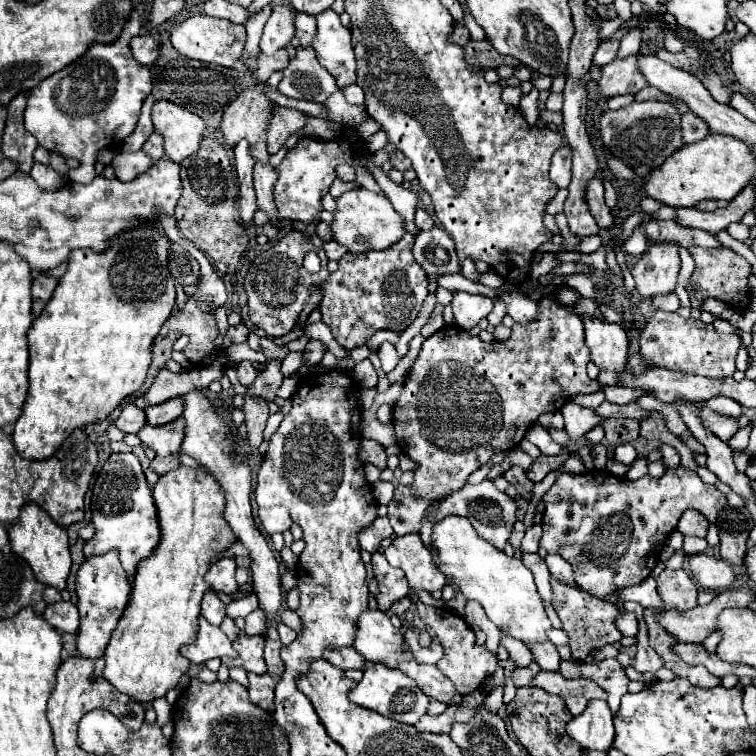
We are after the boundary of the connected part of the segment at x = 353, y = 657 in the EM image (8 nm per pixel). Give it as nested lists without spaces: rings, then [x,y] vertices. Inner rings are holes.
[[[332,649],[332,653],[324,655],[326,661],[330,661],[334,667],[346,671],[346,669],[364,669],[366,667],[366,659],[354,649]]]

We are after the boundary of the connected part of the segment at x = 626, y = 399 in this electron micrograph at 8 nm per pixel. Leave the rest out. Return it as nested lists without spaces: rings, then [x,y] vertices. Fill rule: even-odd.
[[[602,387],[604,389],[604,397],[606,401],[610,403],[618,403],[618,405],[624,405],[624,403],[630,403],[634,399],[638,399],[640,395],[644,393],[636,393],[636,389],[624,389],[624,387]]]

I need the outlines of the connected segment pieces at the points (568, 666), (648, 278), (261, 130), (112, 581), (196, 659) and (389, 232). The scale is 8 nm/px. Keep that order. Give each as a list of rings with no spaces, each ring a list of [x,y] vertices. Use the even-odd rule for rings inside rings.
[[[604,659],[600,663],[580,663],[580,661],[562,661],[560,673],[566,679],[590,679],[596,685],[600,685],[608,693],[608,705],[612,713],[616,715],[620,707],[622,695],[628,693],[630,679],[626,677],[622,665],[616,659]]]
[[[656,243],[630,269],[636,281],[636,291],[646,297],[674,293],[678,271],[680,271],[680,257],[678,257],[678,245],[674,243]]]
[[[264,83],[244,89],[236,101],[226,107],[220,123],[226,145],[234,147],[236,141],[246,139],[250,141],[252,157],[258,161],[268,161],[270,157],[266,151],[266,133],[276,109],[276,103],[268,99],[264,89]]]
[[[112,549],[104,555],[86,557],[78,575],[76,575],[76,591],[78,591],[78,611],[80,611],[80,629],[78,629],[78,651],[82,657],[96,659],[104,655],[106,645],[110,643],[112,629],[116,621],[126,609],[130,595],[130,579],[118,559],[118,551]]]
[[[200,617],[200,631],[196,641],[192,645],[184,645],[180,653],[196,665],[204,665],[214,657],[236,657],[232,641],[220,631],[220,627],[212,627],[204,617]]]
[[[360,187],[360,189],[346,191],[336,199],[336,203],[338,203],[338,211],[332,223],[334,239],[346,245],[348,251],[352,253],[364,253],[370,249],[388,249],[406,233],[400,213],[392,207],[390,199],[382,193],[374,193]]]

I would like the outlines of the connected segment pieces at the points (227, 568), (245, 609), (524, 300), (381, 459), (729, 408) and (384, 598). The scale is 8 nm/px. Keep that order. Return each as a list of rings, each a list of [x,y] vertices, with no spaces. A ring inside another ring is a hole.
[[[222,557],[220,561],[216,561],[212,565],[212,569],[208,571],[206,581],[216,591],[224,591],[224,593],[232,595],[234,591],[238,591],[238,583],[234,579],[234,571],[236,571],[236,561],[230,559],[230,557]]]
[[[254,593],[244,595],[242,599],[232,601],[226,609],[228,609],[228,611],[226,611],[226,613],[228,613],[228,617],[232,617],[232,619],[236,619],[236,617],[246,617],[246,615],[250,615],[254,609],[258,609],[256,595],[254,595]]]
[[[512,291],[512,293],[506,293],[502,295],[502,299],[506,301],[508,305],[508,315],[520,323],[520,325],[528,325],[532,321],[536,321],[536,315],[538,315],[538,301],[536,299],[530,299],[518,291]]]
[[[364,439],[364,441],[362,441],[360,459],[362,459],[364,463],[374,463],[374,465],[380,467],[380,469],[386,467],[386,453],[384,453],[384,447],[378,445],[376,441],[370,441],[370,439]]]
[[[712,397],[712,399],[706,401],[706,407],[714,409],[720,415],[732,417],[732,419],[740,419],[742,417],[742,407],[736,401],[728,399],[728,397]]]
[[[372,553],[372,567],[374,577],[378,579],[380,593],[378,593],[378,607],[386,611],[394,601],[406,597],[410,593],[410,587],[406,583],[404,571],[392,567],[382,553]]]

